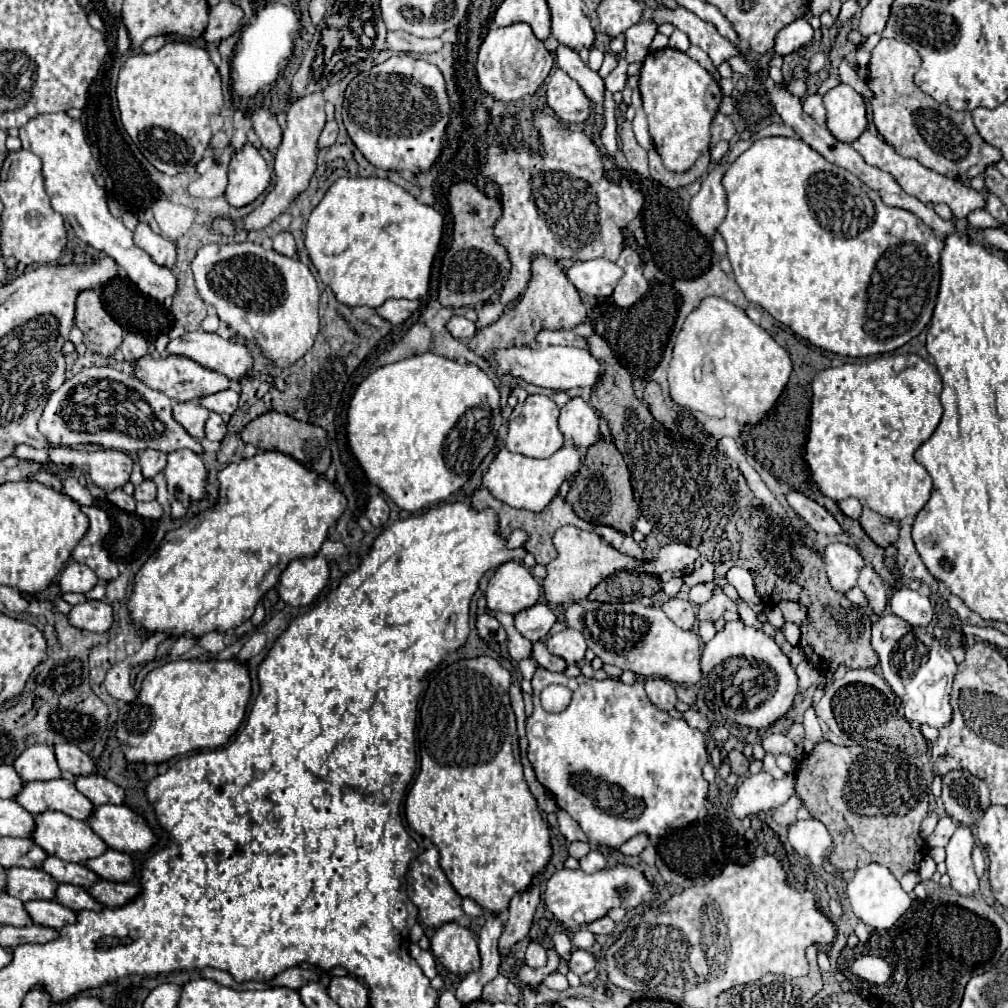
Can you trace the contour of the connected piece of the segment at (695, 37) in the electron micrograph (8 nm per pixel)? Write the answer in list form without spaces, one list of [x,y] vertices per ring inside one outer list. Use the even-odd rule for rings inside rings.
[[[658,5],[658,9],[654,9],[654,13],[652,13],[652,21],[656,25],[672,23],[676,29],[686,33],[692,45],[698,45],[702,51],[708,53],[708,57],[712,59],[714,67],[724,63],[728,57],[738,55],[738,49],[728,39],[720,37],[716,33],[714,25],[700,21],[694,13],[690,13],[684,7],[670,9],[670,7]]]

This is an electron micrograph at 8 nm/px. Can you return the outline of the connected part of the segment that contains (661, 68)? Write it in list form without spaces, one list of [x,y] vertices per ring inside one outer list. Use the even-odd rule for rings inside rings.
[[[664,47],[646,55],[638,87],[642,93],[644,113],[648,117],[648,131],[664,167],[674,173],[684,173],[694,165],[698,155],[708,149],[710,123],[722,101],[718,81],[686,53]]]

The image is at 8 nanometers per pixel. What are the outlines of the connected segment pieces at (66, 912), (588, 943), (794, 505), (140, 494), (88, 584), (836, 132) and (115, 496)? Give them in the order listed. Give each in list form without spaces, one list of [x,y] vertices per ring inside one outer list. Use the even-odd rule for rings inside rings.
[[[28,901],[28,903],[24,903],[24,909],[34,923],[52,927],[52,929],[60,929],[60,927],[76,921],[74,911],[62,907],[56,901]]]
[[[580,927],[572,941],[574,941],[574,947],[584,949],[584,951],[590,951],[590,949],[592,949],[592,945],[596,943],[596,937],[594,937],[594,933],[590,933],[586,927]]]
[[[788,491],[786,501],[792,511],[800,517],[800,521],[814,533],[826,533],[826,535],[838,535],[842,533],[842,527],[836,523],[836,519],[816,501],[808,499],[806,495],[798,491]]]
[[[144,479],[136,489],[134,489],[134,495],[132,495],[136,501],[152,501],[156,499],[156,485],[150,481],[150,479]]]
[[[68,563],[66,569],[62,571],[60,577],[60,589],[62,591],[78,591],[78,593],[86,593],[88,589],[92,589],[98,583],[96,573],[82,563]]]
[[[838,85],[830,89],[822,101],[828,131],[842,143],[854,143],[868,123],[864,97],[848,85]]]
[[[122,489],[110,491],[110,493],[108,493],[108,501],[112,501],[112,504],[122,511],[134,513],[136,501],[134,501],[130,495],[126,495]]]

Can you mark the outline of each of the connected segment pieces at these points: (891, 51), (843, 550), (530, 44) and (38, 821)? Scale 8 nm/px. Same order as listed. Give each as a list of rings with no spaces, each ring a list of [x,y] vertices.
[[[882,39],[870,51],[866,83],[872,91],[870,107],[874,127],[898,155],[912,157],[940,175],[970,179],[984,173],[988,165],[1002,159],[1000,151],[978,135],[968,111],[954,111],[948,105],[936,103],[914,85],[912,77],[920,69],[920,63],[920,55],[908,43],[896,39]]]
[[[830,543],[824,551],[824,563],[832,589],[846,593],[856,585],[858,573],[864,567],[862,555],[844,543]]]
[[[516,23],[504,29],[492,29],[478,49],[478,85],[496,101],[518,101],[524,95],[532,95],[540,89],[552,69],[552,63],[554,57],[550,51],[546,51],[544,43],[534,37],[530,25]]]
[[[44,811],[34,817],[34,831],[30,833],[30,839],[44,849],[48,855],[56,855],[62,861],[74,861],[74,863],[84,863],[86,859],[102,855],[108,847],[106,843],[88,827],[86,821],[72,819],[60,811]]]

